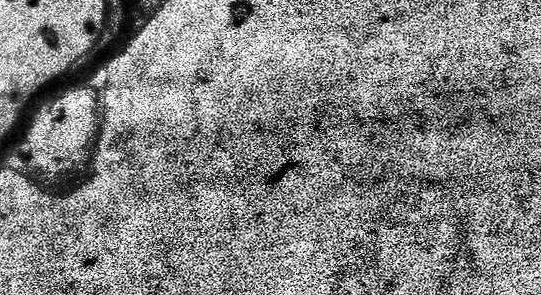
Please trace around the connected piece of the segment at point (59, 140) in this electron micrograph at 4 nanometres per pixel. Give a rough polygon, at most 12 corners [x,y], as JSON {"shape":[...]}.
{"shape":[[70,88],[30,120],[25,171],[66,176],[98,139],[100,96]]}

